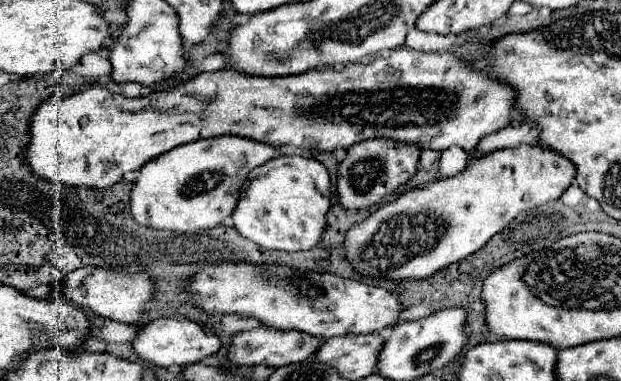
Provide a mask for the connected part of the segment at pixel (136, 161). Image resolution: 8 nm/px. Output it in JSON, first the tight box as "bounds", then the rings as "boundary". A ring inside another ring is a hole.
{"bounds":[23,48,515,188],"boundary":[[[409,48],[403,50],[393,50],[389,56],[381,56],[375,58],[373,62],[367,64],[353,64],[347,66],[343,70],[333,70],[333,68],[323,68],[323,70],[309,70],[303,74],[293,74],[293,76],[245,76],[243,72],[237,70],[217,70],[217,72],[203,72],[191,80],[173,84],[169,90],[157,90],[151,92],[147,96],[139,96],[139,98],[125,98],[121,94],[109,92],[107,88],[101,86],[91,86],[83,92],[77,92],[73,96],[67,98],[47,98],[45,102],[39,104],[39,108],[33,112],[31,120],[29,120],[29,140],[27,146],[23,148],[23,160],[27,170],[35,172],[35,176],[47,180],[47,182],[57,182],[57,184],[67,184],[67,186],[75,186],[75,188],[109,188],[113,184],[117,184],[121,180],[121,176],[125,172],[133,172],[139,170],[147,160],[165,154],[169,150],[173,150],[175,146],[187,144],[187,142],[195,142],[195,140],[205,140],[205,138],[217,138],[217,136],[241,136],[241,138],[251,138],[263,144],[271,144],[271,146],[295,146],[295,148],[303,148],[303,150],[319,150],[319,152],[333,152],[337,148],[347,150],[349,146],[357,144],[357,142],[365,142],[371,138],[391,138],[391,140],[399,140],[399,142],[407,142],[407,144],[415,144],[419,148],[451,148],[451,146],[459,146],[463,150],[473,150],[475,144],[489,132],[507,128],[511,124],[511,106],[515,104],[515,92],[511,92],[511,88],[507,84],[499,84],[497,80],[491,80],[491,76],[487,72],[481,72],[481,68],[473,68],[469,64],[463,64],[459,56],[455,54],[425,54],[425,52],[415,52]]]}

